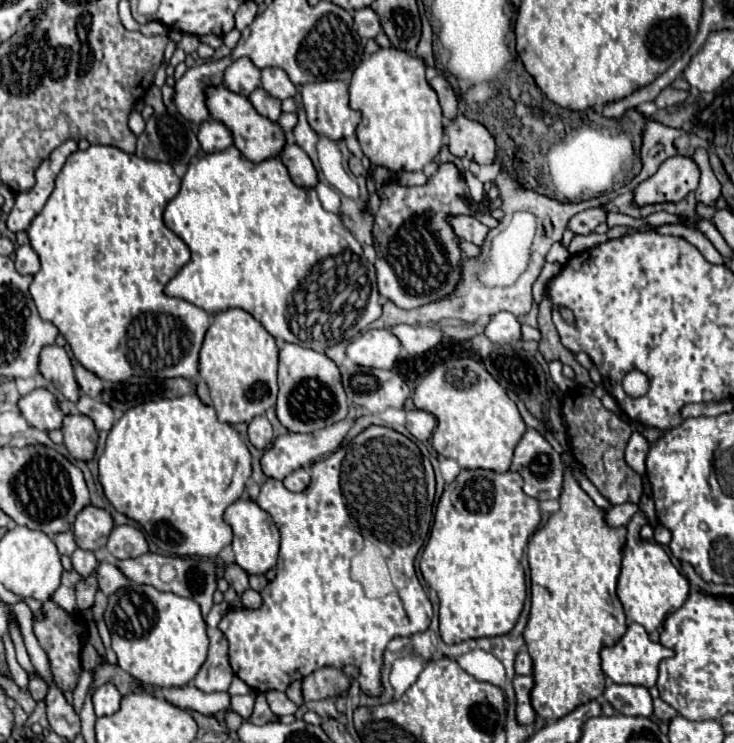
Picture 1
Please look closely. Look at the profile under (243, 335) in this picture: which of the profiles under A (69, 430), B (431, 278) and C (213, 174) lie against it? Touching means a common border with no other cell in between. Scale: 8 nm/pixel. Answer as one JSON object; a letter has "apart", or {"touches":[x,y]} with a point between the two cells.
{"A":"apart","B":"apart","C":{"touches":[252,317]}}

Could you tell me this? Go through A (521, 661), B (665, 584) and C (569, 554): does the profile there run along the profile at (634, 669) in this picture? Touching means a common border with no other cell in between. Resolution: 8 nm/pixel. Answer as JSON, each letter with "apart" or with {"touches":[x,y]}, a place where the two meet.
{"A":"apart","B":{"touches":[645,630]},"C":{"touches":[607,647]}}

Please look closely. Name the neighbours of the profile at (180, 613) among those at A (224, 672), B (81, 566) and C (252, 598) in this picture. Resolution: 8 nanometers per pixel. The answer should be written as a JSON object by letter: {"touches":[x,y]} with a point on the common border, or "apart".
{"A":{"touches":[207,649]},"B":"apart","C":"apart"}

